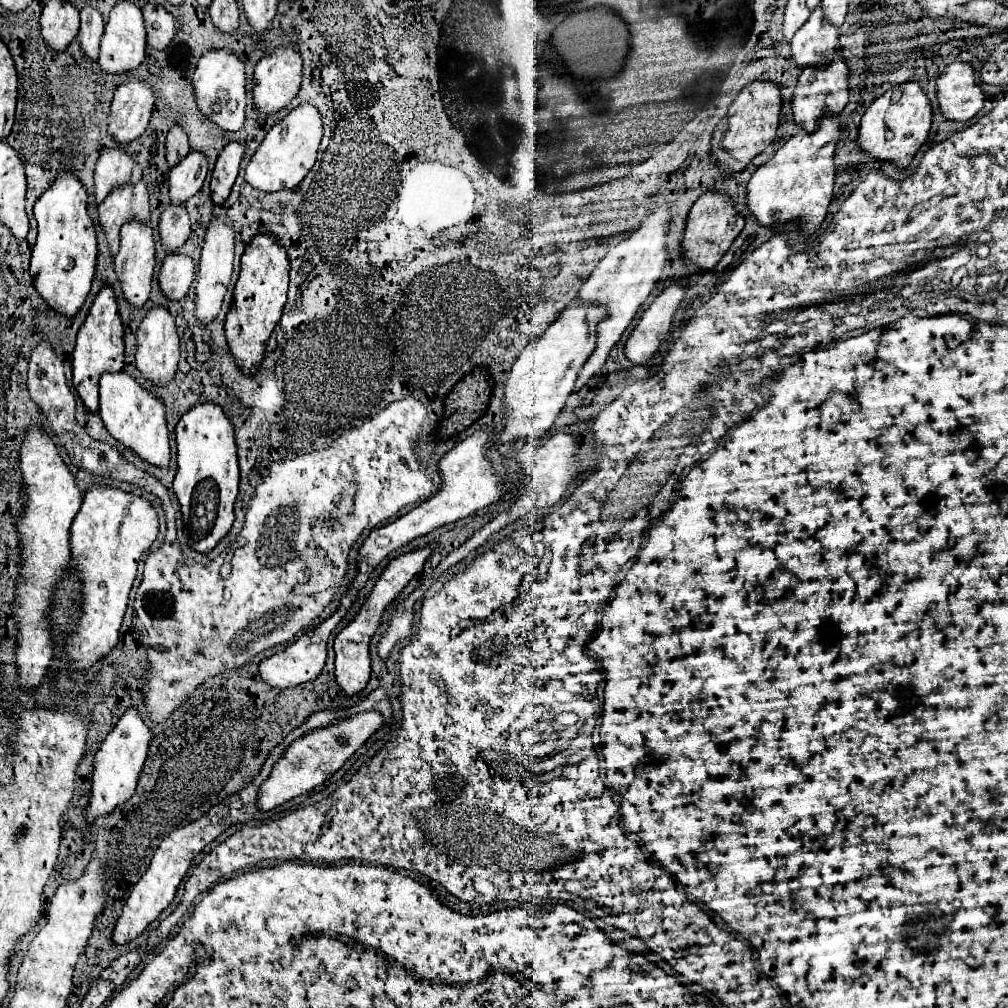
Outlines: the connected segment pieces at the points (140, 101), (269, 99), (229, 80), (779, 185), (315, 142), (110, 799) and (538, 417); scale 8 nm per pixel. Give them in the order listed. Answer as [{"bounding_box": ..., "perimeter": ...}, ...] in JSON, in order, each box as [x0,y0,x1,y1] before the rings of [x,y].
[{"bounding_box":[108,79,154,145],"perimeter":[[[130,79],[114,91],[108,129],[122,145],[140,137],[150,121],[154,109],[152,85],[140,79]]]},{"bounding_box":[254,45,302,113],"perimeter":[[[280,45],[254,67],[254,103],[262,113],[286,107],[300,89],[302,57],[292,45]]]},{"bounding_box":[192,49,246,131],"perimeter":[[[226,49],[206,51],[200,57],[192,79],[194,79],[194,89],[196,89],[200,111],[226,131],[242,129],[244,111],[246,111],[246,69],[244,69],[244,61],[240,61],[240,57],[236,53],[230,53]]]},{"bounding_box":[746,111,840,233],"perimeter":[[[824,111],[816,121],[816,131],[808,133],[802,125],[798,125],[798,133],[784,139],[774,157],[754,171],[746,187],[746,195],[750,211],[762,225],[780,225],[800,219],[800,223],[806,227],[806,233],[818,229],[818,225],[826,217],[832,199],[836,179],[834,153],[838,139],[840,117]]]},{"bounding_box":[246,103,322,191],"perimeter":[[[312,103],[294,107],[282,121],[278,121],[256,149],[252,161],[246,167],[246,181],[260,191],[280,191],[296,187],[316,161],[316,153],[322,139],[322,115]]]},{"bounding_box":[86,707,152,823],"perimeter":[[[128,707],[126,713],[116,723],[116,727],[112,729],[112,733],[104,739],[100,751],[96,753],[94,773],[92,773],[92,797],[90,797],[88,815],[86,815],[88,823],[92,823],[98,815],[114,811],[118,805],[126,803],[134,795],[138,775],[148,755],[150,741],[152,741],[152,731],[144,723],[140,711],[136,707]]]},{"bounding_box":[498,301,608,443],"perimeter":[[[572,301],[546,329],[546,333],[522,351],[506,381],[504,405],[508,413],[506,427],[500,433],[498,443],[508,443],[518,437],[538,439],[546,435],[546,431],[554,425],[556,415],[564,407],[566,397],[574,391],[580,369],[596,349],[598,325],[604,317],[608,317],[608,311],[602,305]]]}]

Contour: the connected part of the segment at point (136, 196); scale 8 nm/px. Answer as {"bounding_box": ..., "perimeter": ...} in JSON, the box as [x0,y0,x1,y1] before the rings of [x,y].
{"bounding_box":[98,181,150,255],"perimeter":[[[144,181],[118,185],[108,193],[108,197],[98,205],[100,223],[104,225],[106,239],[110,243],[112,255],[118,253],[120,245],[120,227],[130,217],[138,217],[140,221],[150,219],[150,195]]]}

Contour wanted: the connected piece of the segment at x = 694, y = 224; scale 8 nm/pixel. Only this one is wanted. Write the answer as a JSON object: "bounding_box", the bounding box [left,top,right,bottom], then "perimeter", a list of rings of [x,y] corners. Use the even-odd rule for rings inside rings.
{"bounding_box":[682,191,746,271],"perimeter":[[[706,191],[704,195],[700,195],[688,213],[686,235],[682,239],[682,249],[688,263],[700,271],[712,269],[722,259],[722,255],[730,249],[732,241],[738,237],[744,225],[746,225],[746,219],[738,213],[736,203],[726,193]]]}

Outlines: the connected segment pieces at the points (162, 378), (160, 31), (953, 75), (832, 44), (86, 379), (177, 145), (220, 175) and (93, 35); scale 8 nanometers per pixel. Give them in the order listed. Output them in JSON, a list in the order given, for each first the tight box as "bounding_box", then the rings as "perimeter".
[{"bounding_box":[136,305,180,383],"perimeter":[[[154,305],[148,311],[148,315],[142,319],[142,323],[136,331],[136,341],[138,341],[138,349],[136,349],[138,371],[154,383],[168,383],[176,373],[178,357],[180,357],[180,339],[176,333],[172,313],[162,305]]]},{"bounding_box":[144,3,174,49],"perimeter":[[[146,3],[144,5],[144,23],[148,33],[148,45],[156,49],[166,49],[174,37],[174,15],[160,5]]]},{"bounding_box":[936,63,984,121],"perimeter":[[[950,63],[940,73],[936,91],[946,119],[968,121],[984,107],[984,93],[976,83],[976,71],[970,63]]]},{"bounding_box":[792,5,838,67],"perimeter":[[[818,5],[808,21],[792,37],[792,57],[798,67],[824,65],[838,49],[838,27],[828,23],[822,5]]]},{"bounding_box":[72,285,124,411],"perimeter":[[[104,285],[98,291],[88,317],[78,331],[72,367],[74,367],[72,381],[74,381],[78,395],[82,397],[84,405],[90,411],[98,411],[98,379],[100,379],[100,375],[104,371],[120,371],[124,367],[124,325],[122,325],[122,319],[118,313],[114,289],[110,285]]]},{"bounding_box":[166,125,190,165],"perimeter":[[[172,125],[168,131],[168,137],[166,137],[168,165],[176,165],[176,161],[180,161],[180,157],[186,157],[188,151],[190,151],[188,135],[184,133],[184,129],[180,125]]]},{"bounding_box":[210,141,246,205],"perimeter":[[[230,141],[222,149],[222,153],[220,153],[218,161],[216,161],[214,173],[212,173],[212,183],[210,183],[212,199],[214,199],[216,205],[224,203],[224,199],[228,197],[228,193],[230,193],[234,181],[236,181],[244,151],[246,151],[244,141]]]},{"bounding_box":[78,5,104,59],"perimeter":[[[86,5],[80,9],[80,33],[78,33],[78,39],[82,43],[82,49],[84,49],[84,55],[90,57],[90,59],[96,59],[98,53],[100,53],[100,39],[102,39],[102,33],[104,33],[104,19],[102,19],[102,13],[92,7],[92,5]]]}]

